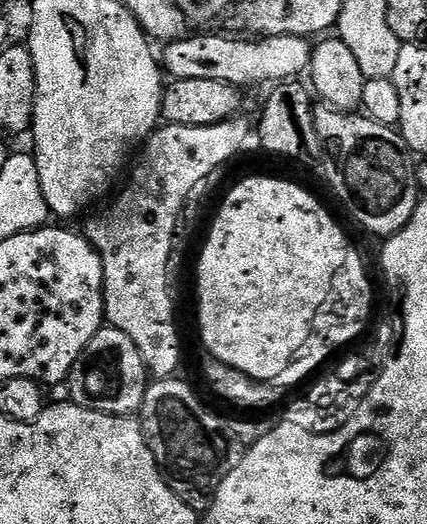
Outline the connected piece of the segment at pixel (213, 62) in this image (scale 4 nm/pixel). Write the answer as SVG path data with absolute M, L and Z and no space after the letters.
M201 31L198 37L193 37L194 35L186 35L178 39L178 41L168 42L164 46L165 49L165 61L163 57L163 69L166 74L172 80L178 81L179 79L215 79L218 83L227 83L228 85L235 85L238 87L246 87L245 85L261 85L264 81L269 81L268 83L280 83L290 79L297 79L302 76L309 68L309 60L313 55L314 46L310 44L308 40L304 37L267 37L262 36L260 39L245 39L249 41L236 41L233 37L220 37L217 33L205 33L209 31Z

